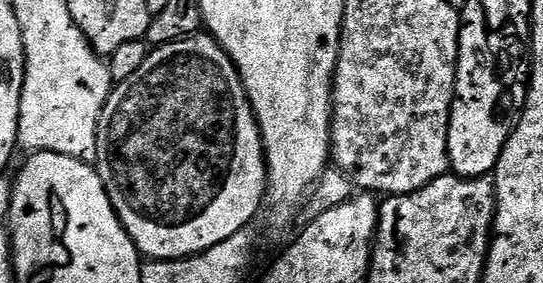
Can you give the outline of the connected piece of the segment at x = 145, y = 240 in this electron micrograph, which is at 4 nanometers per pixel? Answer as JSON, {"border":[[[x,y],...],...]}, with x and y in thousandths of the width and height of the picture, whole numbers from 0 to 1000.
{"border":[[[363,117],[350,138],[331,138],[324,152],[308,152],[302,166],[274,177],[269,216],[262,216],[262,244],[254,244],[247,272],[208,304],[180,428],[173,587],[188,625],[188,654],[210,724],[221,788],[247,852],[252,887],[273,922],[348,915],[354,901],[394,880],[398,866],[409,866],[409,852],[431,837],[431,823],[451,813],[459,799],[457,784],[477,753],[479,728],[488,728],[490,717],[494,572],[486,565],[486,502],[479,481],[479,445],[471,435],[471,403],[464,396],[464,360],[457,353],[457,318],[442,283],[442,261],[427,226],[427,208],[381,117]]]}

